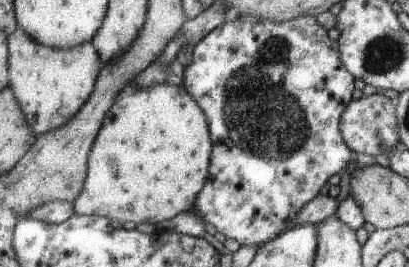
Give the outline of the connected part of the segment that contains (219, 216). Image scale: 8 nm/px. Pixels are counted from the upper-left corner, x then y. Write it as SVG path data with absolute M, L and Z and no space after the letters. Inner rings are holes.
M303 16L289 21L277 22L268 19L255 19L254 17L239 17L236 20L224 23L220 28L214 29L207 34L201 42L194 46L193 60L184 66L183 84L198 104L206 113L209 121L210 138L214 142L213 151L210 153L209 178L206 186L199 192L195 200L195 212L207 223L215 226L218 232L227 238L236 240L243 245L261 246L267 240L277 237L283 231L290 219L309 200L314 200L321 190L321 186L339 172L342 174L348 167L353 165L355 154L351 152L346 141L342 138L341 121L348 105L353 101L353 90L355 90L355 78L347 71L337 52L337 42L333 42L327 32L317 23L315 17Z

